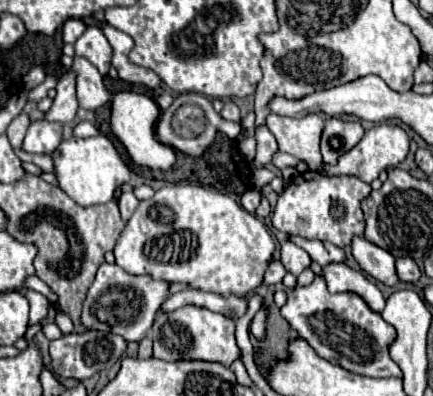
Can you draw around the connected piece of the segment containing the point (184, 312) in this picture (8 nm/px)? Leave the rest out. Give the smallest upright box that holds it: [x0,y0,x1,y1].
[150,306,240,366]

